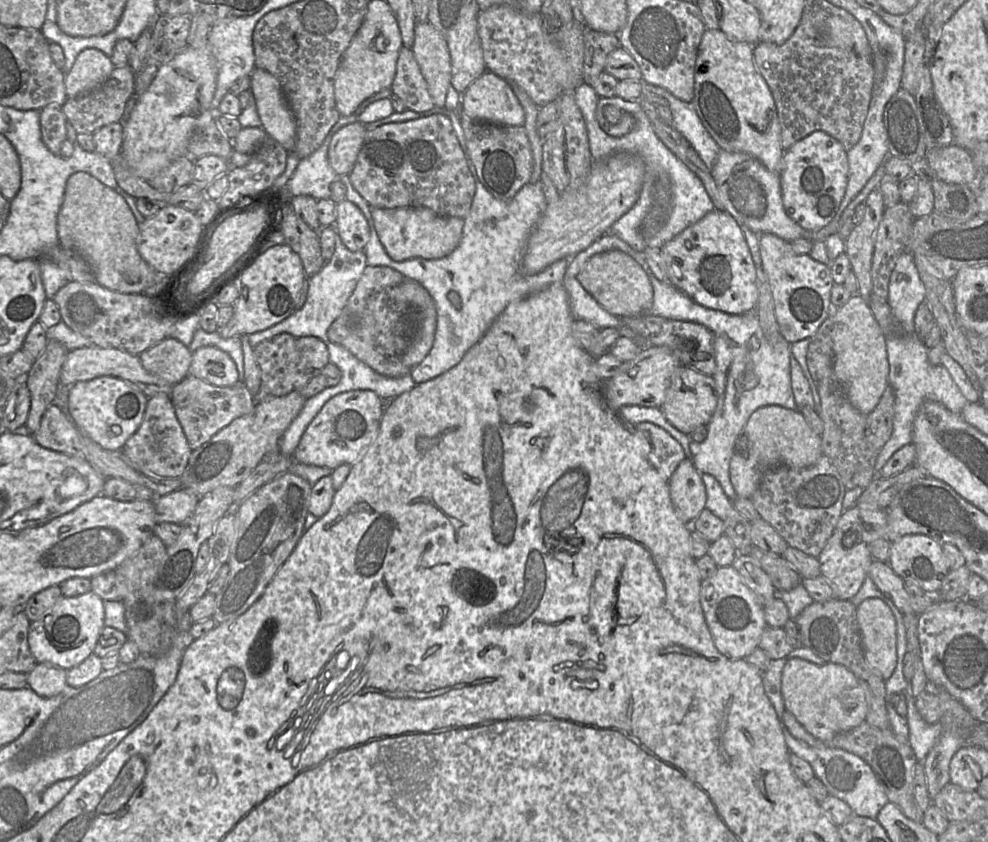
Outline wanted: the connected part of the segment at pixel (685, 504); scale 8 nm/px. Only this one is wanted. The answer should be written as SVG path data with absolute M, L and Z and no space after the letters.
M685 458L668 481L670 497L678 517L691 525L706 508L706 490L702 474L691 458Z

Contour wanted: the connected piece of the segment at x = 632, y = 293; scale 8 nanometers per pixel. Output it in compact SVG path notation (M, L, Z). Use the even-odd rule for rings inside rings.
M609 250L591 257L578 275L581 285L609 313L618 317L633 317L649 312L653 302L653 287L649 275L628 254Z

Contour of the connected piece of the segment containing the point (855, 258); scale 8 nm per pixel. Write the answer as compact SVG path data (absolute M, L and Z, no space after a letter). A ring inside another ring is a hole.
M873 190L865 200L865 214L845 239L845 251L858 281L858 294L868 298L872 292L871 266L874 239L886 209L881 192Z

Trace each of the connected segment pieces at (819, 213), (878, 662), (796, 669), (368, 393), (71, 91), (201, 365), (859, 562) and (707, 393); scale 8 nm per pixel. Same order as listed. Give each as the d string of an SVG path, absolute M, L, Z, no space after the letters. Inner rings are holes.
M821 130L813 131L785 150L780 178L783 205L788 216L806 230L818 230L830 223L845 194L848 169L843 145Z
M874 597L857 606L857 621L865 660L886 681L897 665L895 617L883 600Z
M800 658L788 660L782 671L781 693L785 710L791 712L811 735L822 742L829 742L836 735L859 726L866 720L869 710L869 693L865 684L848 668L835 663L816 665Z
M351 390L330 398L304 431L293 459L331 470L358 461L374 441L386 402L371 390Z
M89 48L77 57L65 76L65 90L73 98L100 86L111 74L115 66L110 57L100 50Z
M203 346L192 353L189 374L214 386L231 386L238 381L234 361L214 346Z
M833 531L819 554L821 575L834 588L835 597L850 600L869 575L872 558L869 544L845 548L841 543L844 531Z
M679 365L672 375L670 387L660 408L671 425L680 432L689 435L698 427L709 423L717 403L718 392L713 377Z

